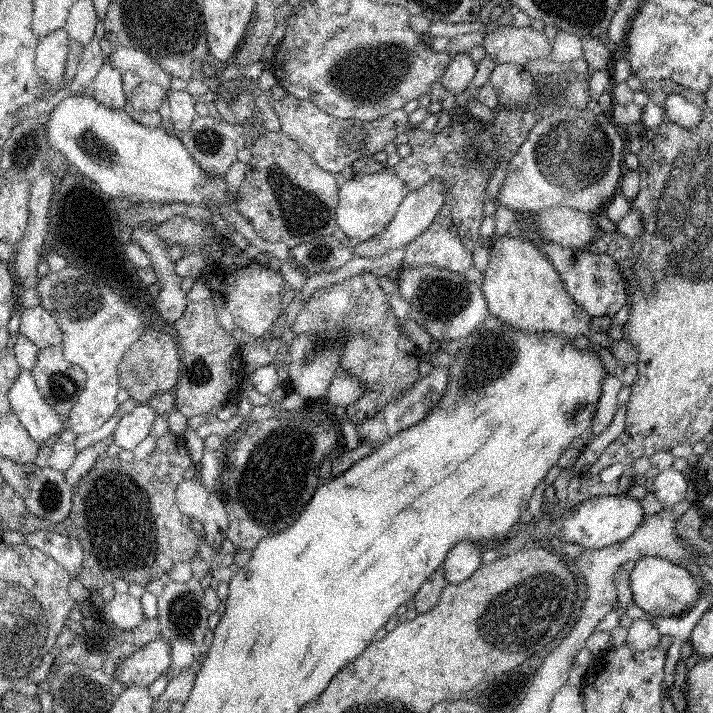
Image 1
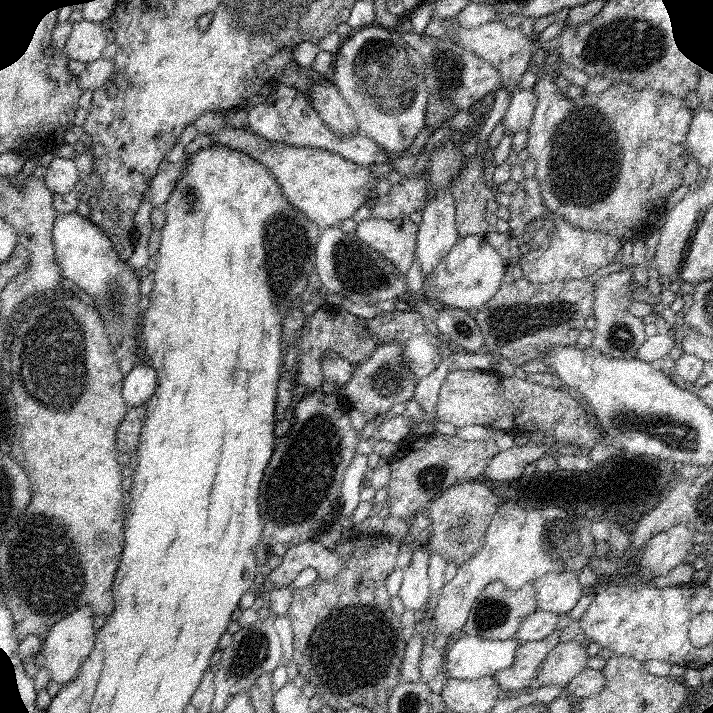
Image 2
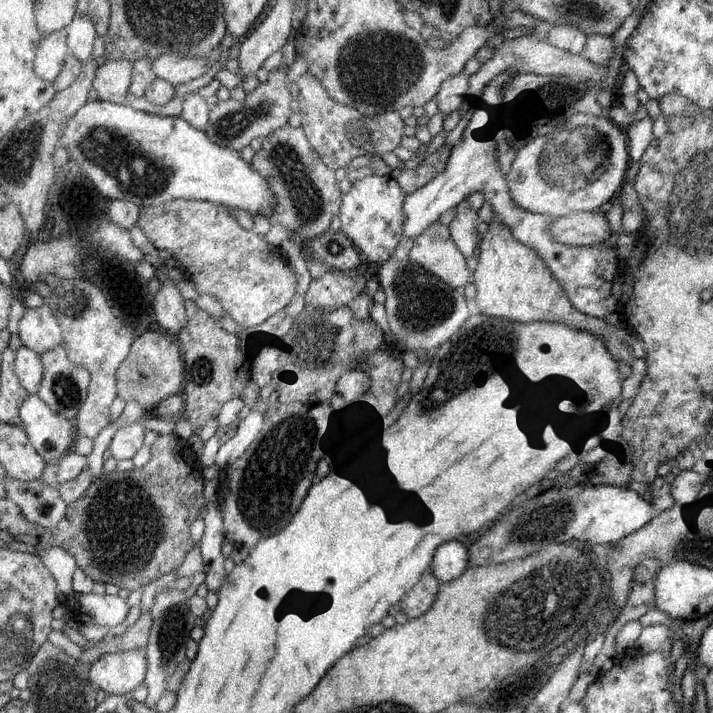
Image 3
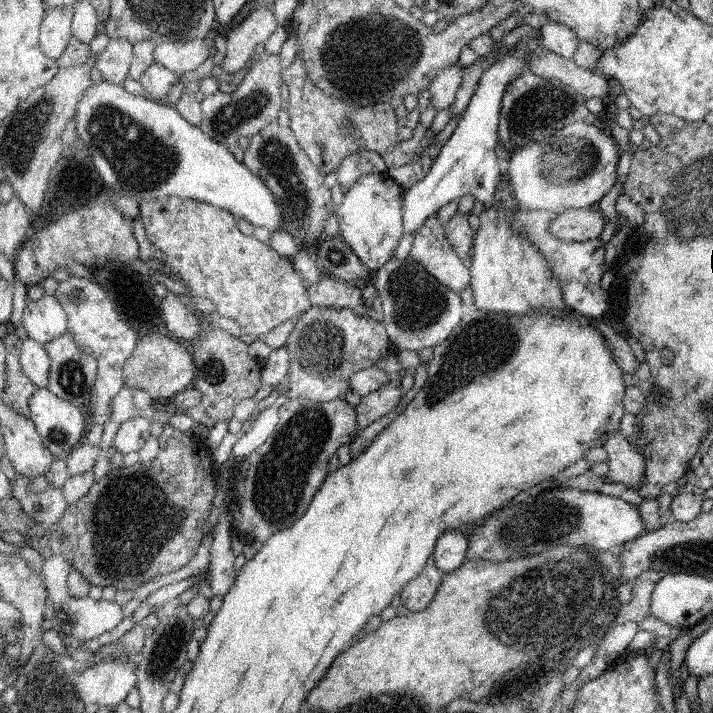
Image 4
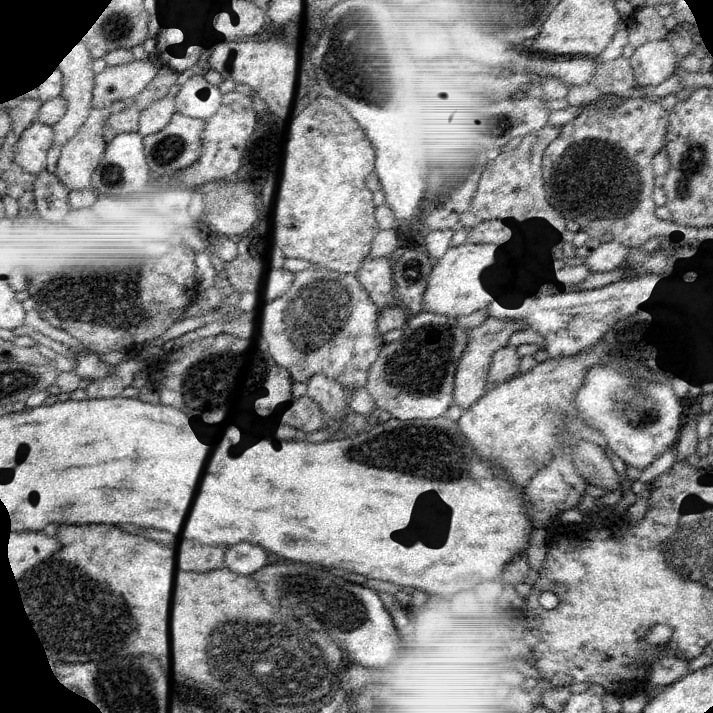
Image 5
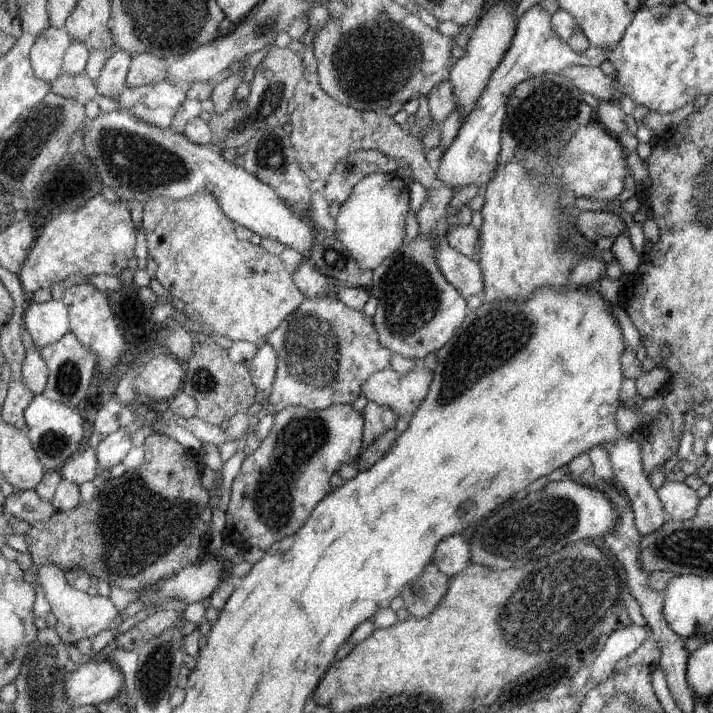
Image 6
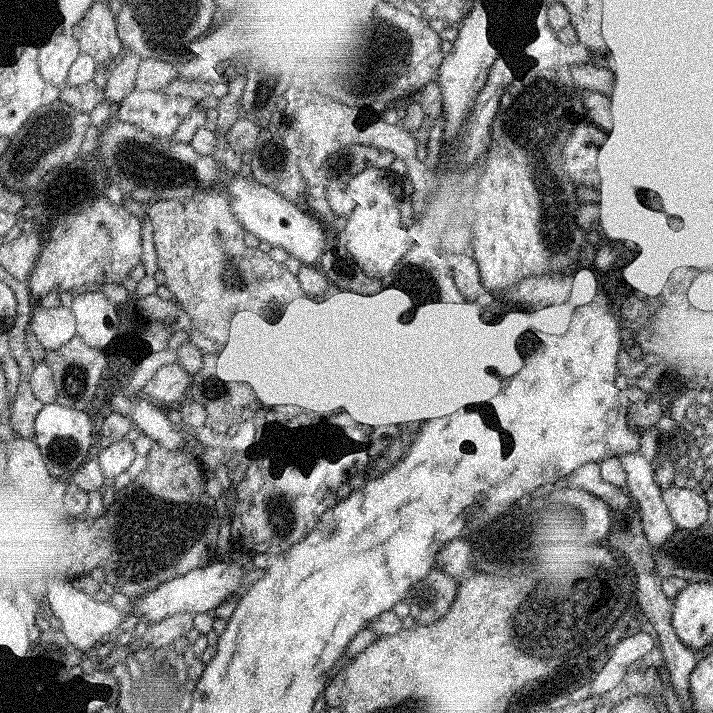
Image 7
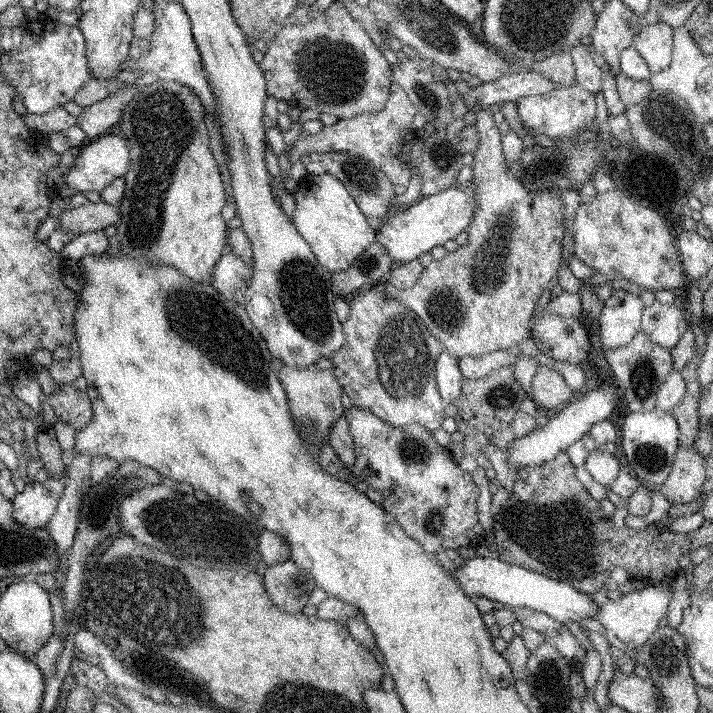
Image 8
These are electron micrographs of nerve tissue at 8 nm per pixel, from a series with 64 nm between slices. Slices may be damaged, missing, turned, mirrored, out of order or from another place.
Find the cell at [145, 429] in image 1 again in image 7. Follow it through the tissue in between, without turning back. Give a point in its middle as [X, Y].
[114, 461]

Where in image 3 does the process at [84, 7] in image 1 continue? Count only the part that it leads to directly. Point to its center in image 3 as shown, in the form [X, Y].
[81, 33]

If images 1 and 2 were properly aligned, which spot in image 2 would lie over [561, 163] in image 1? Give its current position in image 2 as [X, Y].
[386, 91]

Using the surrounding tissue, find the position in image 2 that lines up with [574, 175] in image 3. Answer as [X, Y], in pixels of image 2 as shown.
[372, 83]

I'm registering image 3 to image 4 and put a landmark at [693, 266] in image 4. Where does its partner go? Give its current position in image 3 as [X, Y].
[703, 272]

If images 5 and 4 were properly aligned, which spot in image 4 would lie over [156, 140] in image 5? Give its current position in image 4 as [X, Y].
[57, 380]

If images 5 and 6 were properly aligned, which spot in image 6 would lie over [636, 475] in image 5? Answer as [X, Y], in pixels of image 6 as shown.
[620, 199]

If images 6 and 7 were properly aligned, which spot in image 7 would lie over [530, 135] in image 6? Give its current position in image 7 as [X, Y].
[523, 129]

